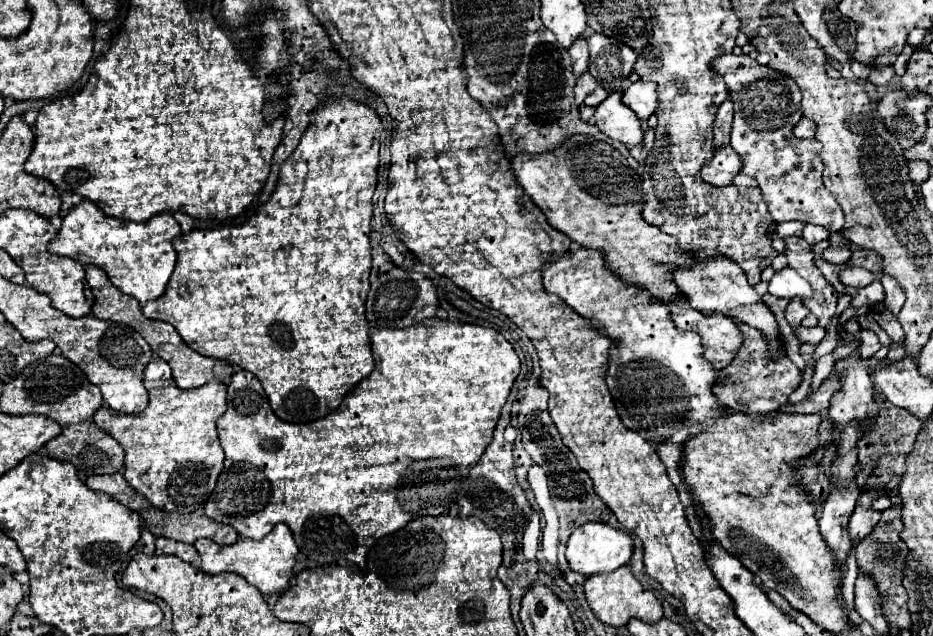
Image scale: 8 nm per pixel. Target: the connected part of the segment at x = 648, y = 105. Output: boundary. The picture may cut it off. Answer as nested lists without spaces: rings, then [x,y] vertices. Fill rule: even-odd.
[[[636,81],[624,91],[624,103],[638,115],[638,119],[648,119],[656,111],[656,83]]]

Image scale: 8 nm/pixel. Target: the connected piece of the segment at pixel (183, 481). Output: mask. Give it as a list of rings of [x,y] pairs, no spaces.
[[[154,359],[146,365],[144,386],[150,395],[148,407],[138,415],[118,415],[112,409],[98,409],[94,423],[98,429],[112,435],[124,449],[124,477],[132,489],[144,495],[154,507],[170,513],[194,513],[202,509],[216,487],[216,479],[222,471],[224,451],[216,435],[216,421],[226,411],[226,385],[222,381],[208,381],[206,385],[190,391],[176,387],[170,365],[164,359]]]

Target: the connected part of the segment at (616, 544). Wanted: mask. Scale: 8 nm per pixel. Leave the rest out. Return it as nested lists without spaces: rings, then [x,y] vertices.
[[[594,521],[584,523],[574,529],[574,533],[566,543],[566,559],[570,563],[570,569],[586,577],[616,571],[618,567],[630,561],[630,555],[632,555],[632,537],[626,531],[614,529],[606,523],[594,523]]]

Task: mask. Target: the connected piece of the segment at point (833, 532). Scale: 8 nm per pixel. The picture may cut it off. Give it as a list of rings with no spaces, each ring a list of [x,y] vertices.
[[[854,485],[852,489],[844,489],[844,493],[832,493],[822,505],[820,513],[820,533],[832,551],[836,565],[844,565],[850,551],[852,551],[852,539],[848,537],[848,517],[852,515],[852,509],[856,505],[856,499],[860,495],[860,489]]]

